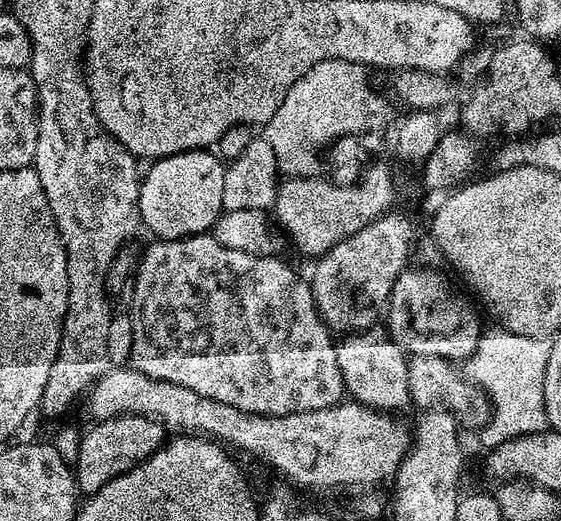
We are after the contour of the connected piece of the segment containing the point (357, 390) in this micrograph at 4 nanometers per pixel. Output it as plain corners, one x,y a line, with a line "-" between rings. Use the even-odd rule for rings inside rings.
376,325
366,331
351,333
346,336
344,343
340,342
335,348
337,365
341,369
341,377
346,394
362,407
372,407
375,411
384,413
399,413
403,406
411,403
409,389
408,356
403,348
398,347
382,326

